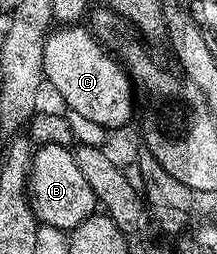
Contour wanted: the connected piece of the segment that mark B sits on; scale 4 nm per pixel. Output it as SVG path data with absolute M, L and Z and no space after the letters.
M44 144L33 151L30 160L28 197L34 216L43 226L75 230L80 223L96 212L96 199L91 185L84 180L70 146Z

